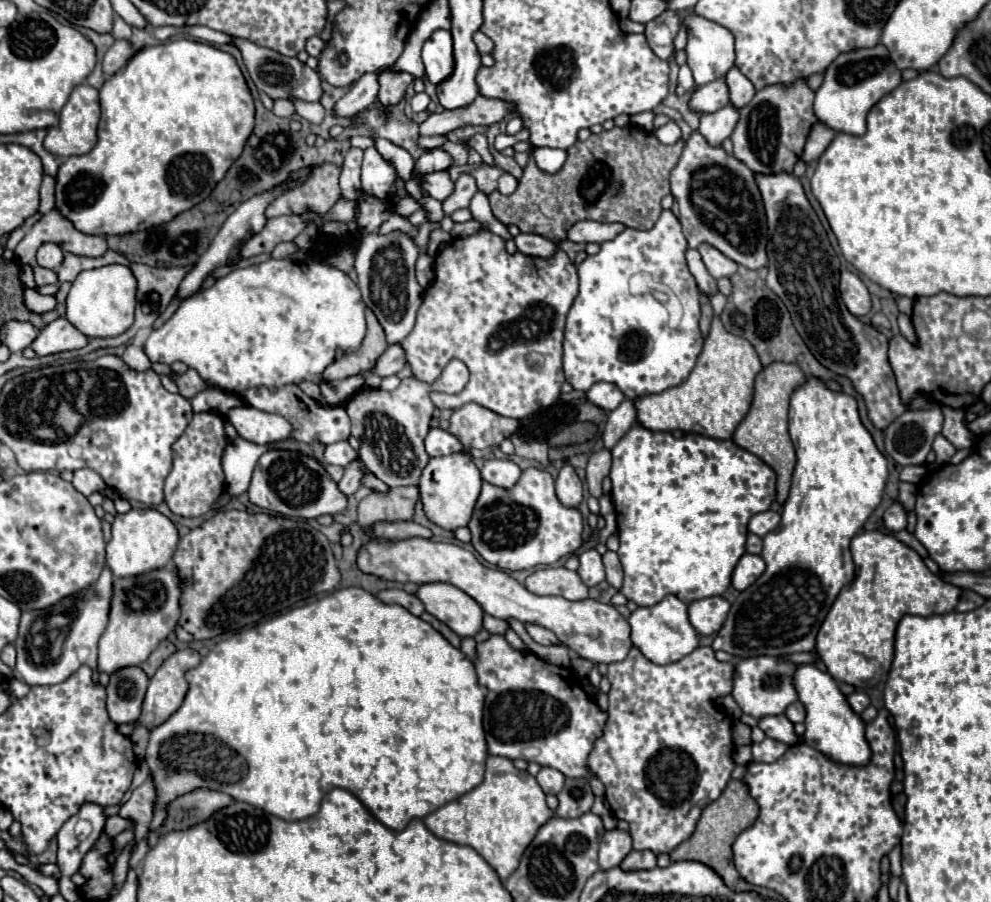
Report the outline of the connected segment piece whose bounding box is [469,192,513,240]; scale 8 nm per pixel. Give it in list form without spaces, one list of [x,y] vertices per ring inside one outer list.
[[[477,192],[477,194],[473,196],[473,200],[471,200],[469,210],[471,210],[473,218],[475,218],[475,220],[479,220],[481,224],[485,224],[485,228],[489,228],[491,232],[495,232],[495,234],[503,236],[505,240],[513,239],[513,236],[511,236],[511,234],[509,234],[509,230],[507,230],[507,226],[505,226],[505,224],[501,224],[501,222],[493,216],[493,212],[491,212],[491,208],[489,208],[489,200],[487,200],[487,196],[485,196],[485,194]]]

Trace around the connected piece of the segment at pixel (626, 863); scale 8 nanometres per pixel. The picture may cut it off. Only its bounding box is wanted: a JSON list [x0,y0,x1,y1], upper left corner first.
[621,850,657,870]

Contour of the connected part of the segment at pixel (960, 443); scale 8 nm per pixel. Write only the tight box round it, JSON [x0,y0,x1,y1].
[943,408,973,448]

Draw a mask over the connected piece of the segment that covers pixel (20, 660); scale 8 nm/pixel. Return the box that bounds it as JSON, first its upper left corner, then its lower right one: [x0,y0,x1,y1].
[15,568,113,686]

